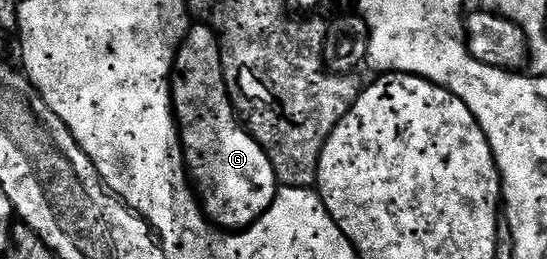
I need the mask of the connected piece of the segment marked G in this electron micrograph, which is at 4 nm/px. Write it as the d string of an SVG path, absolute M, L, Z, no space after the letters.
M192 25L184 44L176 53L176 64L172 67L172 110L176 125L180 128L180 144L184 147L184 166L188 169L189 180L199 198L205 215L221 229L247 229L257 223L270 209L278 184L270 157L258 145L258 141L242 126L228 90L224 84L220 41L209 27Z

